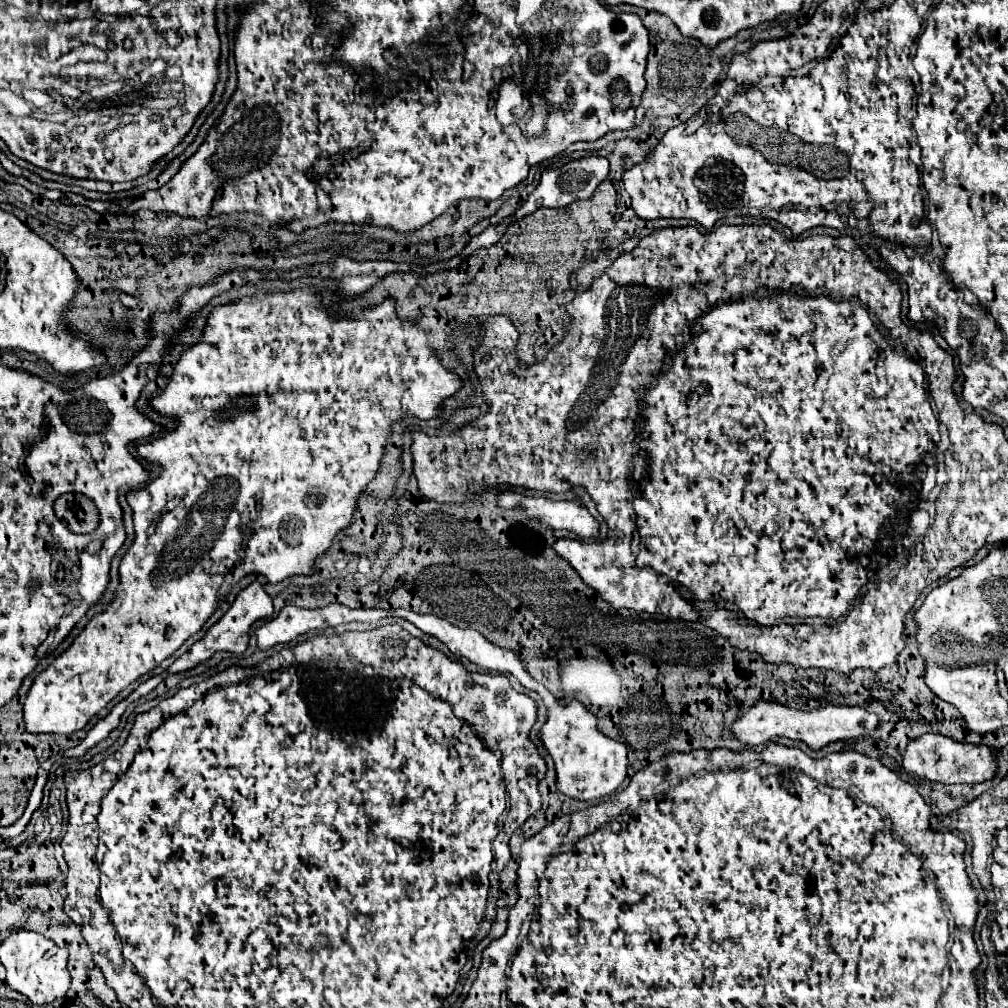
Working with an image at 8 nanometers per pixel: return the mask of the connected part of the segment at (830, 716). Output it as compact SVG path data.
M757 702L755 706L751 706L745 712L745 716L741 716L733 724L733 732L735 732L737 740L741 740L745 744L763 744L775 736L785 736L785 738L801 740L809 748L819 750L819 748L827 746L829 742L867 736L877 726L879 726L877 716L873 712L867 712L861 706L833 706L833 704L829 704L823 708L815 708L815 710L795 710L795 708L775 704L775 702Z

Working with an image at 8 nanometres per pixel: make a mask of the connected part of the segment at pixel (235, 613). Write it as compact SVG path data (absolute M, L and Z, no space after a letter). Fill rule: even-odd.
M259 582L249 584L245 590L241 590L241 592L237 594L237 598L235 598L233 606L229 608L229 612L225 612L223 618L221 618L217 624L213 624L213 626L207 630L207 634L205 634L199 642L195 642L195 644L191 646L191 650L189 650L187 654L179 656L179 658L173 662L173 666L167 670L167 674L177 674L177 672L191 670L191 668L195 668L197 664L207 662L215 652L221 652L221 650L223 650L223 652L237 652L237 654L239 654L239 652L245 652L247 646L249 646L249 628L251 628L251 624L257 622L257 620L261 620L261 618L269 618L271 614L273 614L271 596L263 590L263 586L261 586Z

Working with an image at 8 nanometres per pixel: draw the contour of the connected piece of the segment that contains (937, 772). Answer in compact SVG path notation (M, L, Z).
M923 734L909 742L903 756L903 768L909 774L917 774L941 784L981 784L997 774L997 756L991 746L963 744L941 734Z

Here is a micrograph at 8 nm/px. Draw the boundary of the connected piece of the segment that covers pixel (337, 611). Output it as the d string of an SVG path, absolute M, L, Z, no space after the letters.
M331 604L325 608L315 608L315 610L305 610L305 608L297 608L297 606L285 606L277 618L265 622L261 628L257 628L255 636L257 636L257 646L259 650L269 650L275 644L283 644L283 642L291 642L295 638L299 638L301 634L309 632L309 630L323 630L329 626L339 626L345 622L377 622L381 618L389 616L389 612L385 610L353 610L341 604Z

